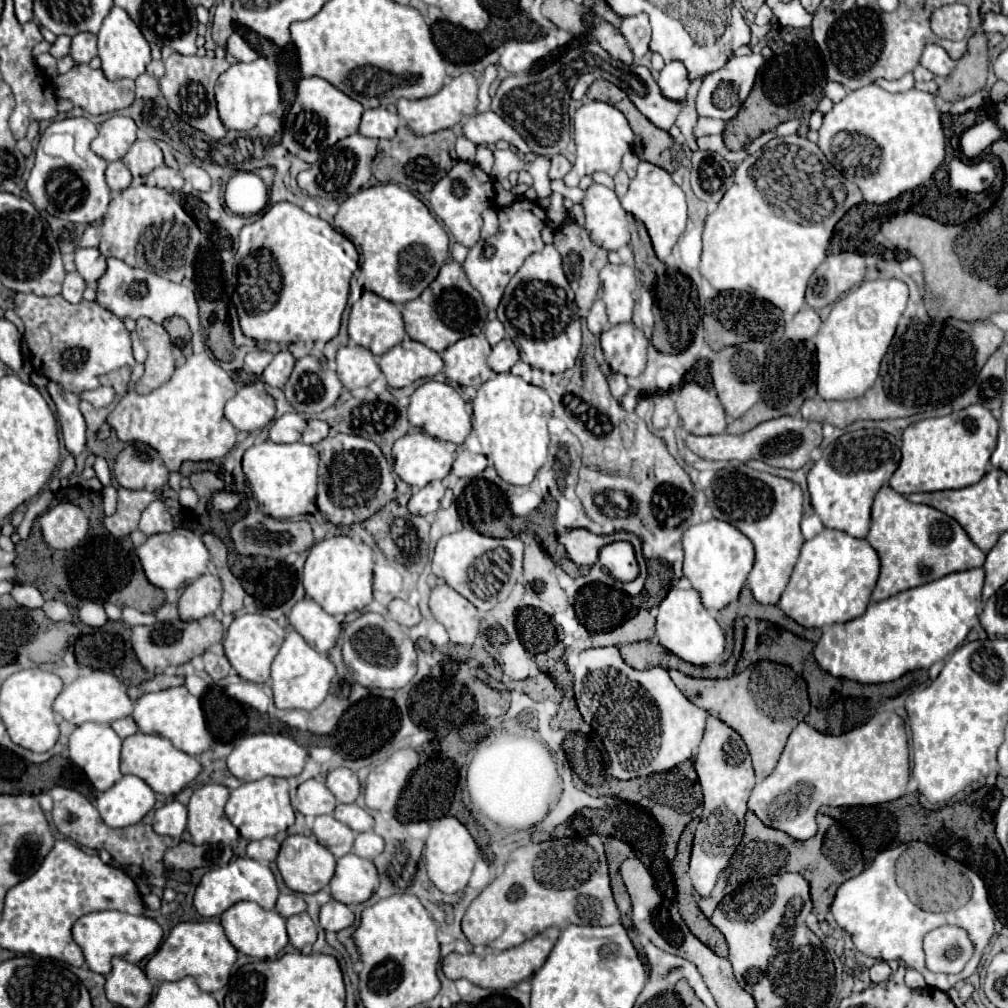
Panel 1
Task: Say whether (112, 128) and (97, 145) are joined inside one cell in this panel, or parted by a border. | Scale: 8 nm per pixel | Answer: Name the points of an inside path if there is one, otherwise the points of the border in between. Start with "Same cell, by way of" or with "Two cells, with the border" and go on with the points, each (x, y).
Same cell, by way of (106, 150)

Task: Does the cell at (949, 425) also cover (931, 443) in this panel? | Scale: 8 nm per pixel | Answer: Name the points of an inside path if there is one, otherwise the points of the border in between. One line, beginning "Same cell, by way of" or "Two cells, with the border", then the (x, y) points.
Same cell, by way of (937, 432)

